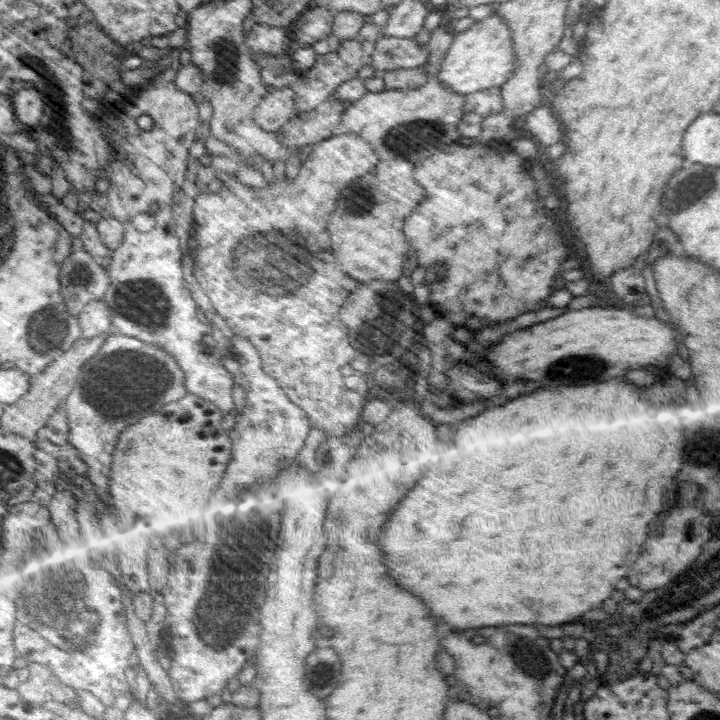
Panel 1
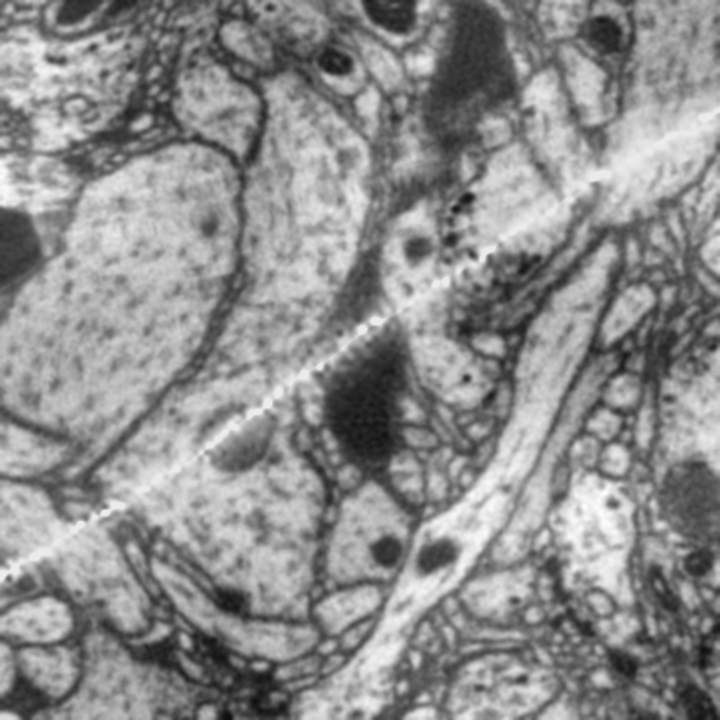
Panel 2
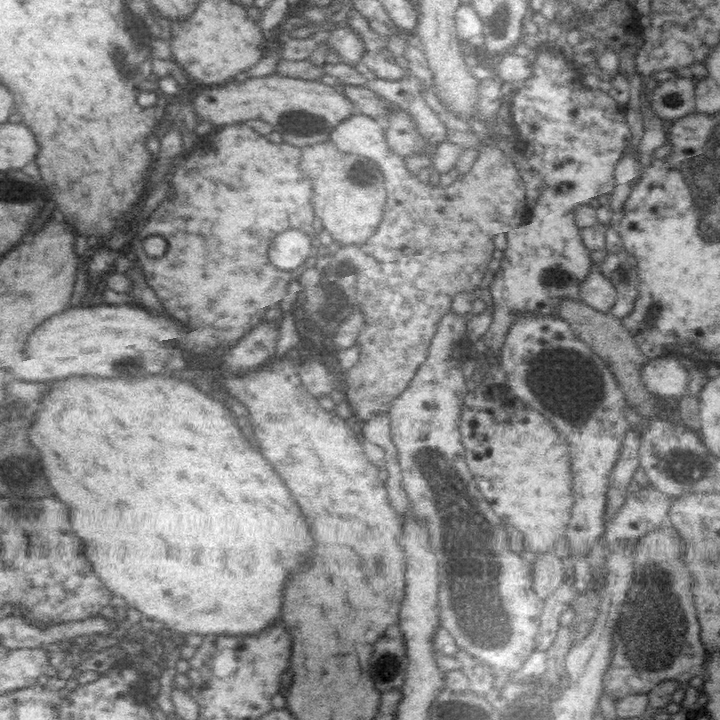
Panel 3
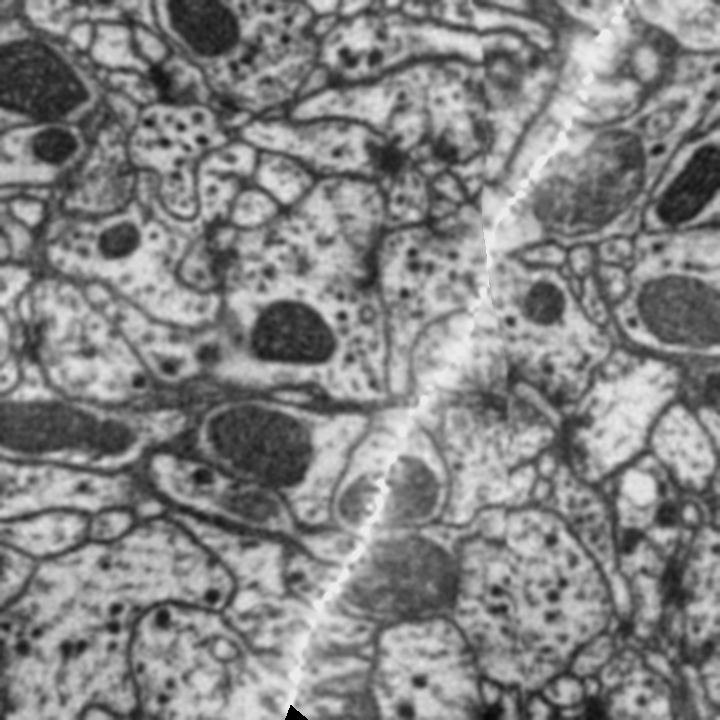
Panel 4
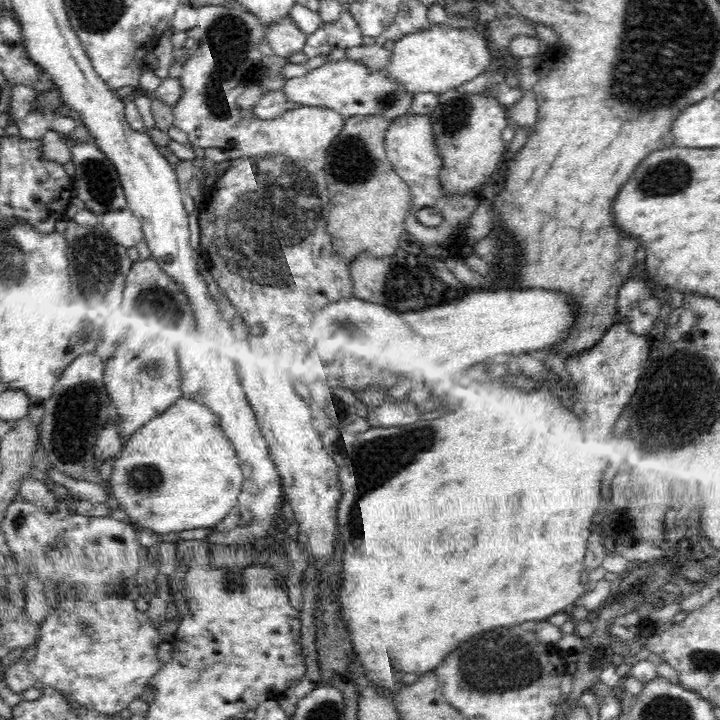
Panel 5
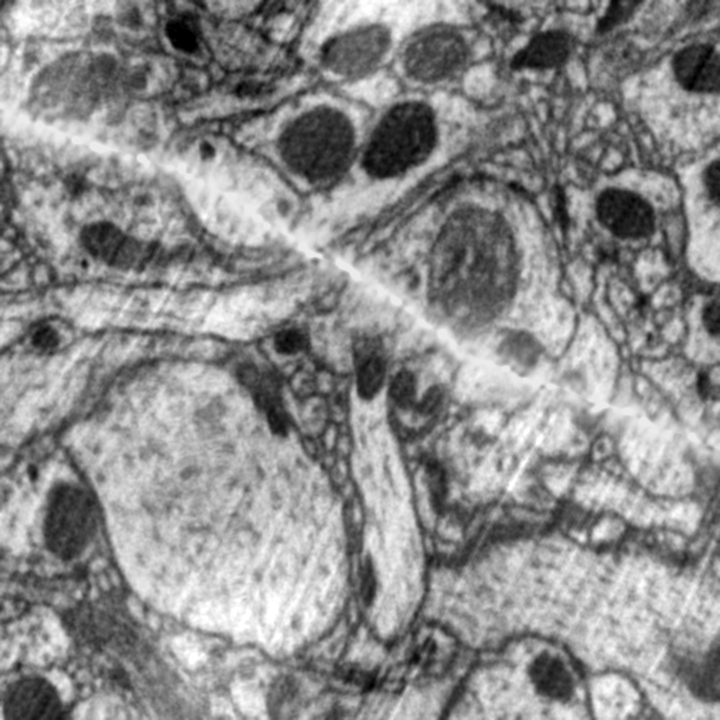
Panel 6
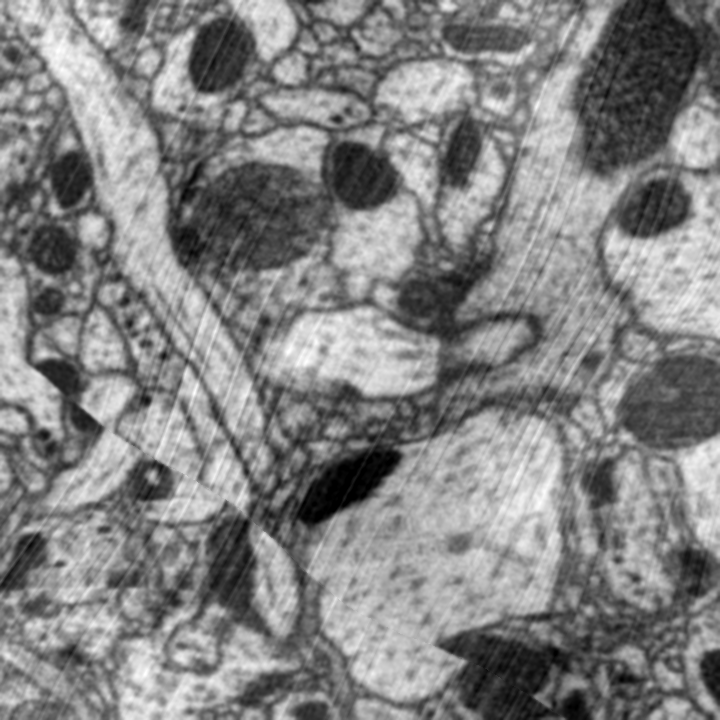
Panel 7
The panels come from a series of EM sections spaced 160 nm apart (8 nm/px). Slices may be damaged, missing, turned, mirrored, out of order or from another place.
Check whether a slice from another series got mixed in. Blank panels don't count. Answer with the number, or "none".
4

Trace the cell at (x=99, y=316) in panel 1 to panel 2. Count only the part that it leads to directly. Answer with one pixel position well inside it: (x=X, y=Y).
(x=623, y=391)

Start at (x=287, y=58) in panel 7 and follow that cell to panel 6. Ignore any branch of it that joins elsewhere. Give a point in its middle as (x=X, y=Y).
(x=649, y=267)

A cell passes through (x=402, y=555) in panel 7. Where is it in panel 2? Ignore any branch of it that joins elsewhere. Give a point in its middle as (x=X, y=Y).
(x=124, y=308)

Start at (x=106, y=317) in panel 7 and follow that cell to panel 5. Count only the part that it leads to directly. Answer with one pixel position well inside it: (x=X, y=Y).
(x=142, y=373)

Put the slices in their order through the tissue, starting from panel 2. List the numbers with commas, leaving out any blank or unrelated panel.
2, 3, 1, 6, 5, 7

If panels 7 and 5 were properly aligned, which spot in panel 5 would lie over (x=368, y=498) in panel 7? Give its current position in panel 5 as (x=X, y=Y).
(x=397, y=476)

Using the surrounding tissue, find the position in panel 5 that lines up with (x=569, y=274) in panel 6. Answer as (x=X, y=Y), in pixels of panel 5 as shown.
(x=278, y=104)

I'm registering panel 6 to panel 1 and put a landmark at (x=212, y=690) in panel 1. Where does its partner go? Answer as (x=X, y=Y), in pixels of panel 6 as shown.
(x=35, y=241)

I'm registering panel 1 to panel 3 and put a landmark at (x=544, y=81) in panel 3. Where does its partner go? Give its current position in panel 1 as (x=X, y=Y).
(x=172, y=86)

